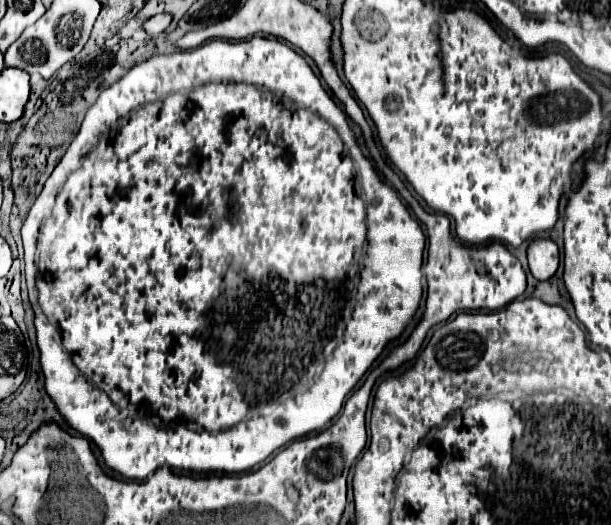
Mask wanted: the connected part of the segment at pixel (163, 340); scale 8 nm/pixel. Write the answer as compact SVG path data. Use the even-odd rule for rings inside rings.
M254 36L250 40L240 40L240 42L232 42L232 40L210 40L210 42L202 44L202 46L198 46L196 50L184 50L184 52L174 52L174 54L156 54L156 56L148 58L146 62L136 64L120 82L116 82L110 88L106 88L100 94L100 98L96 100L96 104L88 110L84 122L80 126L80 132L72 140L72 146L69 146L60 164L54 168L54 172L48 177L42 192L36 198L24 224L34 224L38 228L38 238L36 238L36 249L38 243L38 262L36 262L37 250L32 256L26 254L26 260L28 260L28 270L38 270L40 268L40 274L38 274L38 280L36 280L38 292L40 292L40 304L38 304L38 308L34 312L34 326L36 334L38 334L40 364L44 364L46 392L56 402L58 412L62 414L62 418L74 430L78 430L82 436L90 438L100 448L104 462L112 470L120 472L126 478L146 478L154 470L158 470L160 466L168 466L172 470L194 470L194 472L216 472L216 470L220 470L220 472L244 472L244 470L250 470L252 466L264 462L272 452L276 452L284 444L288 444L288 442L292 442L296 438L302 438L302 436L306 436L310 432L324 430L334 420L334 416L340 412L340 408L342 408L348 392L356 386L356 382L364 376L364 372L380 356L380 352L384 350L384 346L392 338L400 336L400 332L404 330L404 326L414 316L414 312L416 312L416 308L420 304L420 298L422 298L422 252L424 252L426 240L424 240L424 232L422 232L420 224L410 216L408 208L400 202L398 194L388 184L384 184L382 176L379 172L376 172L372 161L363 154L357 136L353 129L348 126L346 114L340 110L340 106L336 106L336 102L322 88L322 84L316 78L316 74L312 72L312 68L302 60L302 56L298 56L290 46L286 46L284 42L280 42L276 38L260 38L260 36ZM98 392L102 392L102 394L106 392L106 396L110 398L110 404L106 404L106 402L104 404L98 404Z

